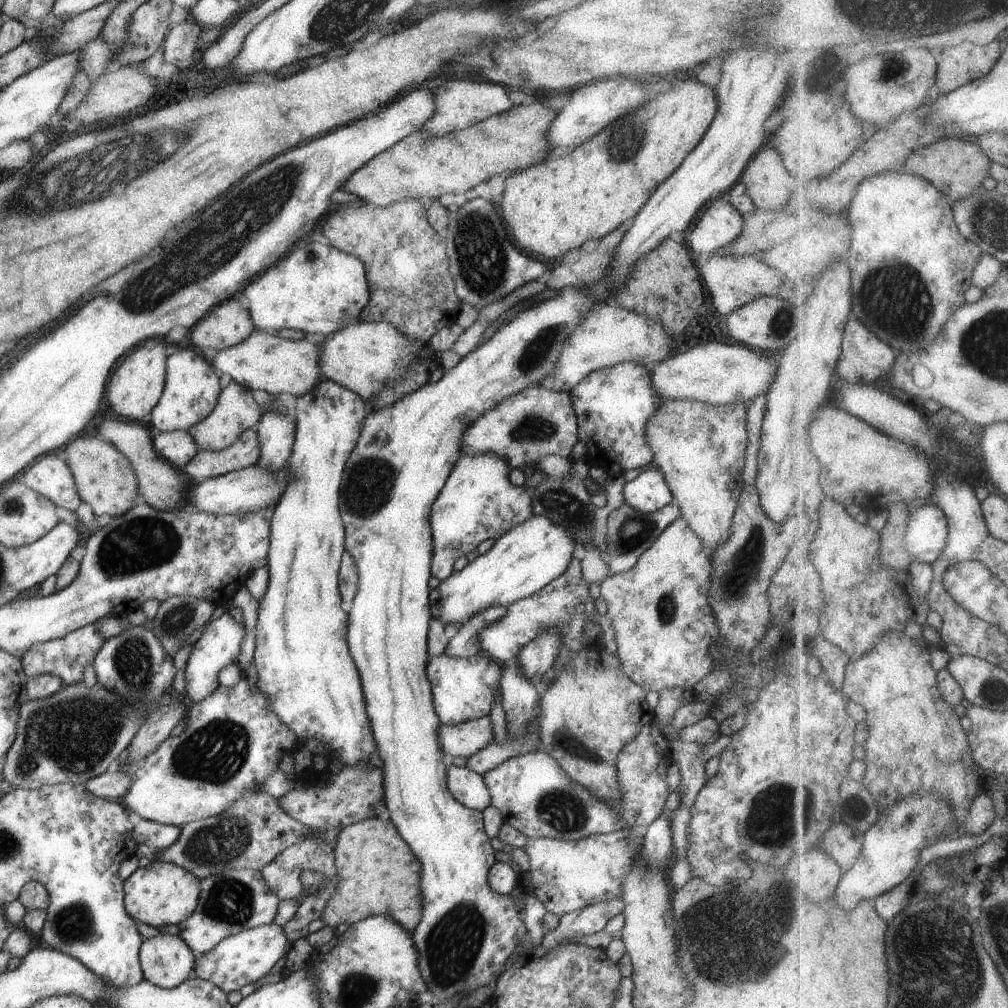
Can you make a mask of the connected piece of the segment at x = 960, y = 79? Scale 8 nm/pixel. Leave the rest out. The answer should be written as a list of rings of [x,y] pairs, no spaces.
[[[999,40],[989,45],[966,41],[960,46],[943,50],[937,80],[941,94],[949,95],[975,80],[988,76],[1002,57]]]

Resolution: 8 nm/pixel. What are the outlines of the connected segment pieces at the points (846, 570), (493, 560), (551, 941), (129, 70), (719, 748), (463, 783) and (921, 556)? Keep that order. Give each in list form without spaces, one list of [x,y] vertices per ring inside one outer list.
[[[827,493],[822,495],[824,498],[821,498],[821,526],[817,532],[816,542],[812,543],[812,560],[816,563],[818,570],[820,570],[823,576],[823,591],[825,592],[826,606],[821,612],[820,617],[815,621],[819,624],[822,634],[824,634],[830,642],[837,644],[840,648],[842,648],[842,650],[844,650],[844,652],[847,652],[851,656],[852,661],[857,661],[866,657],[868,653],[872,653],[887,633],[890,633],[891,631],[905,631],[906,628],[908,628],[908,624],[910,624],[910,618],[912,618],[912,616],[916,618],[918,614],[922,614],[922,612],[930,612],[933,608],[929,601],[929,594],[926,599],[920,598],[920,596],[916,593],[916,590],[914,590],[913,586],[911,586],[913,576],[909,573],[909,570],[893,569],[892,567],[887,567],[883,563],[881,558],[883,534],[879,530],[876,530],[872,525],[858,522],[856,518],[852,518],[852,514],[846,510],[846,506],[842,506],[842,502],[832,500],[831,495],[828,495]]]
[[[533,514],[497,538],[490,550],[441,580],[438,587],[429,592],[431,615],[444,626],[451,627],[449,632],[452,632],[481,610],[532,596],[566,570],[575,546],[568,530],[554,525],[542,515]]]
[[[614,899],[562,915],[558,927],[546,932],[542,937],[541,946],[551,951],[572,944],[570,939],[573,936],[586,936],[600,932],[610,918],[623,912],[624,907],[622,899]]]
[[[141,63],[137,65],[114,65],[99,79],[92,80],[92,88],[84,102],[72,109],[65,118],[66,120],[72,118],[72,120],[82,122],[86,126],[86,124],[92,124],[96,120],[110,120],[116,116],[124,116],[129,112],[132,113],[136,108],[142,110],[146,102],[158,92],[156,84],[157,79],[144,73]]]
[[[720,735],[712,744],[687,743],[673,747],[671,758],[677,763],[681,781],[678,790],[681,792],[680,807],[691,807],[696,795],[707,781],[705,764],[713,756],[720,755],[732,740],[733,735]]]
[[[448,766],[447,789],[466,808],[482,813],[491,806],[491,794],[483,776],[469,768]]]
[[[932,503],[925,507],[916,509],[911,516],[911,524],[909,525],[907,534],[907,547],[913,554],[913,560],[928,562],[934,564],[944,554],[949,542],[951,541],[951,526],[948,515],[938,505]]]

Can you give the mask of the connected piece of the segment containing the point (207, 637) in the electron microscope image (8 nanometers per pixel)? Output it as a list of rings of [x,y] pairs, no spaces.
[[[229,611],[212,621],[203,630],[201,637],[193,644],[186,667],[184,668],[185,694],[184,697],[191,704],[199,703],[212,694],[218,683],[220,669],[236,662],[241,644],[245,637],[245,627],[237,623]]]

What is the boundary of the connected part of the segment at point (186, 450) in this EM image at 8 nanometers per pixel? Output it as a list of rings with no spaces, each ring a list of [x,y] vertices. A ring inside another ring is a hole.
[[[164,431],[153,439],[160,458],[181,471],[200,450],[188,431]]]

